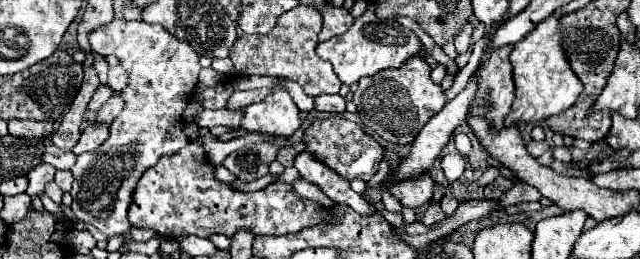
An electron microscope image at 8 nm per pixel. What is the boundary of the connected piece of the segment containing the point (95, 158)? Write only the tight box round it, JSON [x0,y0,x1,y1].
[70,19,202,237]

